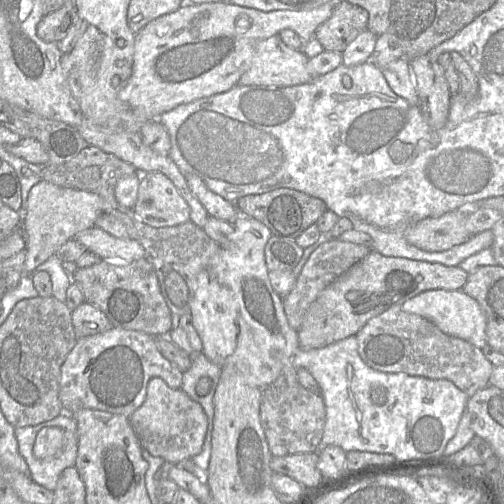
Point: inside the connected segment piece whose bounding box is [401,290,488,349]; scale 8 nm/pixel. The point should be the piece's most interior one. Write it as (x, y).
(455, 313)

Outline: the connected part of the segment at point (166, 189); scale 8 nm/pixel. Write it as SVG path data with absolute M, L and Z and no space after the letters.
M161 172L142 173L133 213L156 228L176 226L190 220L190 207L173 182Z

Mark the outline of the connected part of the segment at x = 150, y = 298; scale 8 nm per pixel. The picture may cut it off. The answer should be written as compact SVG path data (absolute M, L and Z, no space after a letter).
M145 259L132 262L100 261L90 267L78 268L71 275L81 289L84 300L102 311L116 328L144 332L151 336L168 336L171 329L171 312L161 294L154 267Z

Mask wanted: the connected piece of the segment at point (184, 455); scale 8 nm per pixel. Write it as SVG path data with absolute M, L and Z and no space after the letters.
M161 378L149 380L146 398L130 415L129 421L142 448L172 464L191 459L201 452L208 426L202 406L180 388L170 388Z

